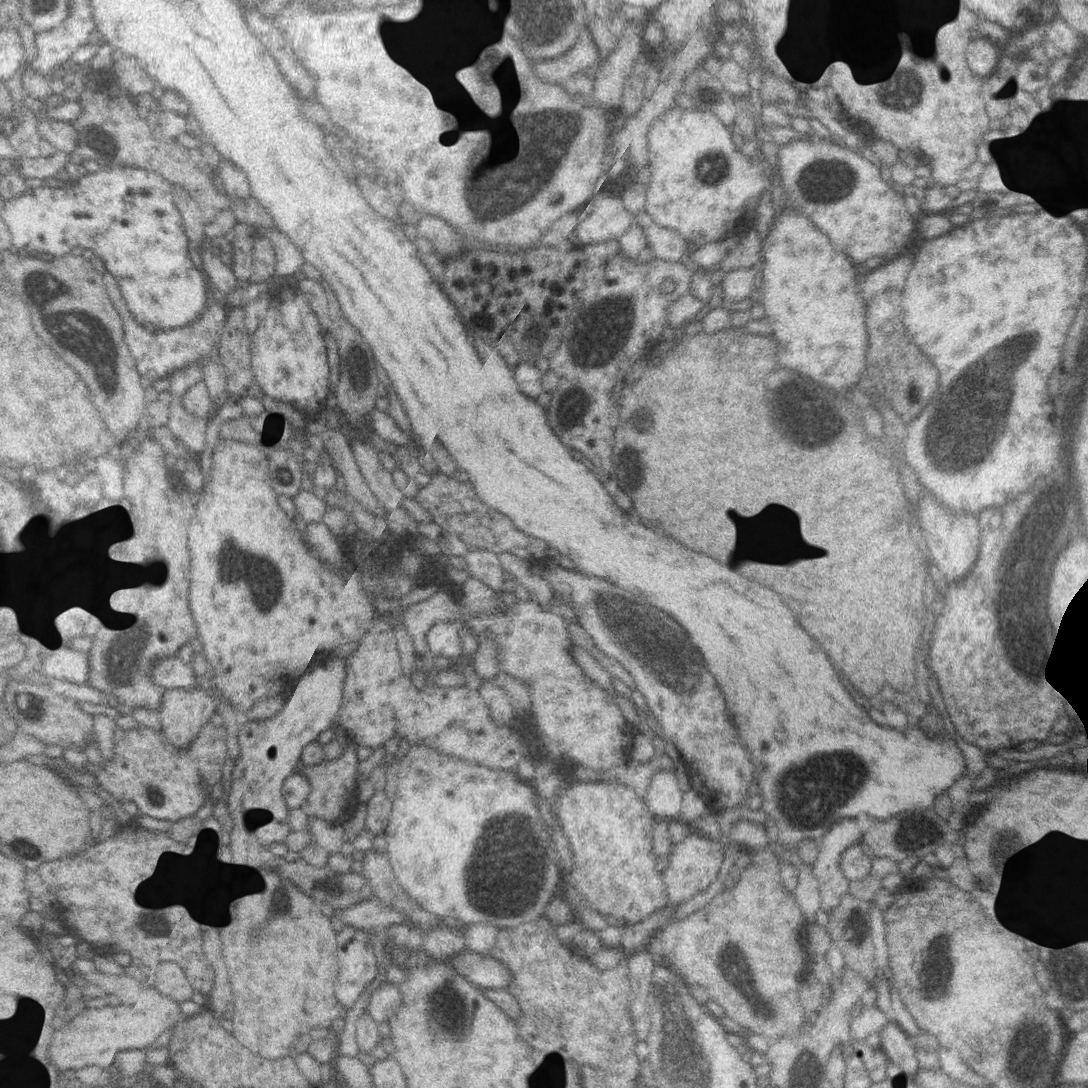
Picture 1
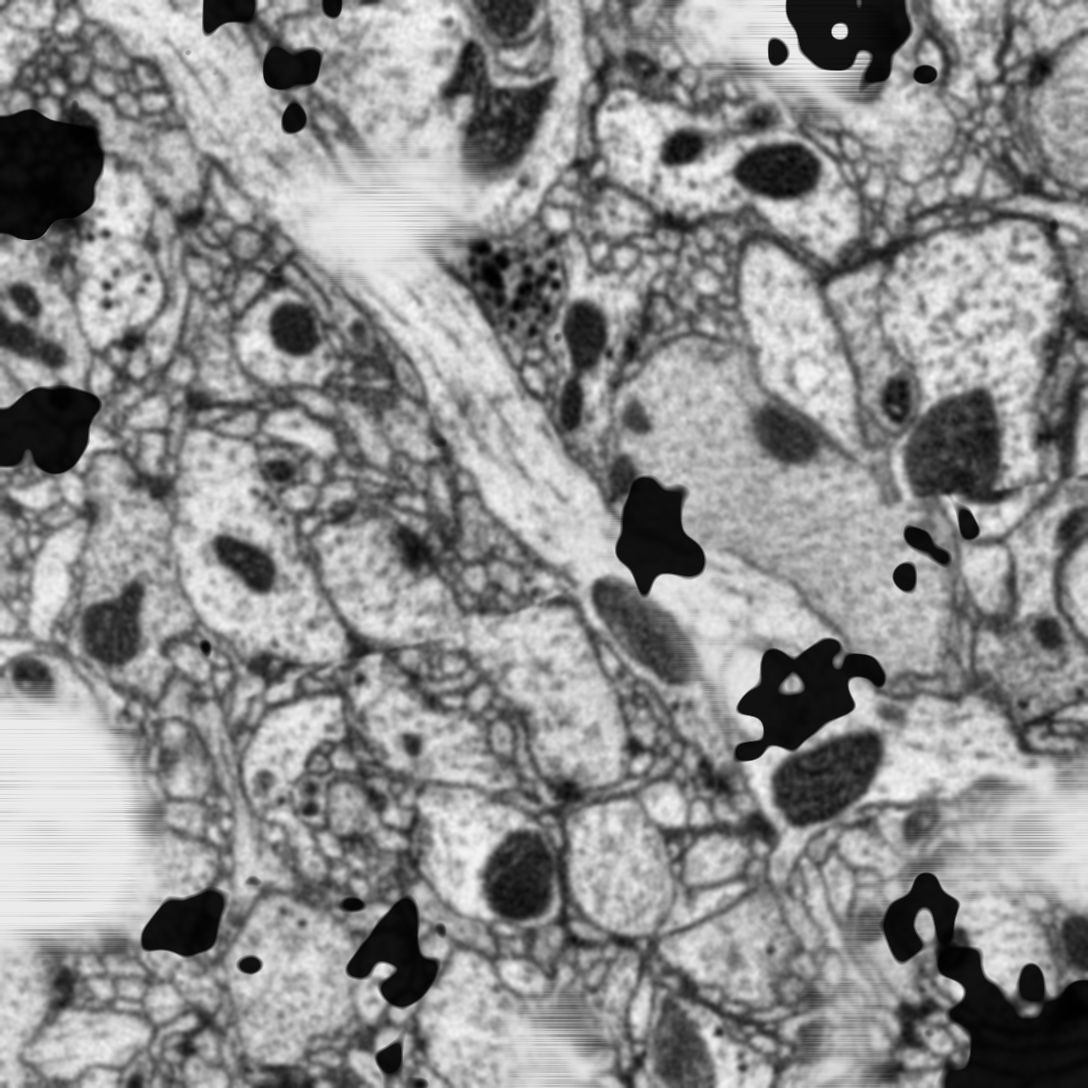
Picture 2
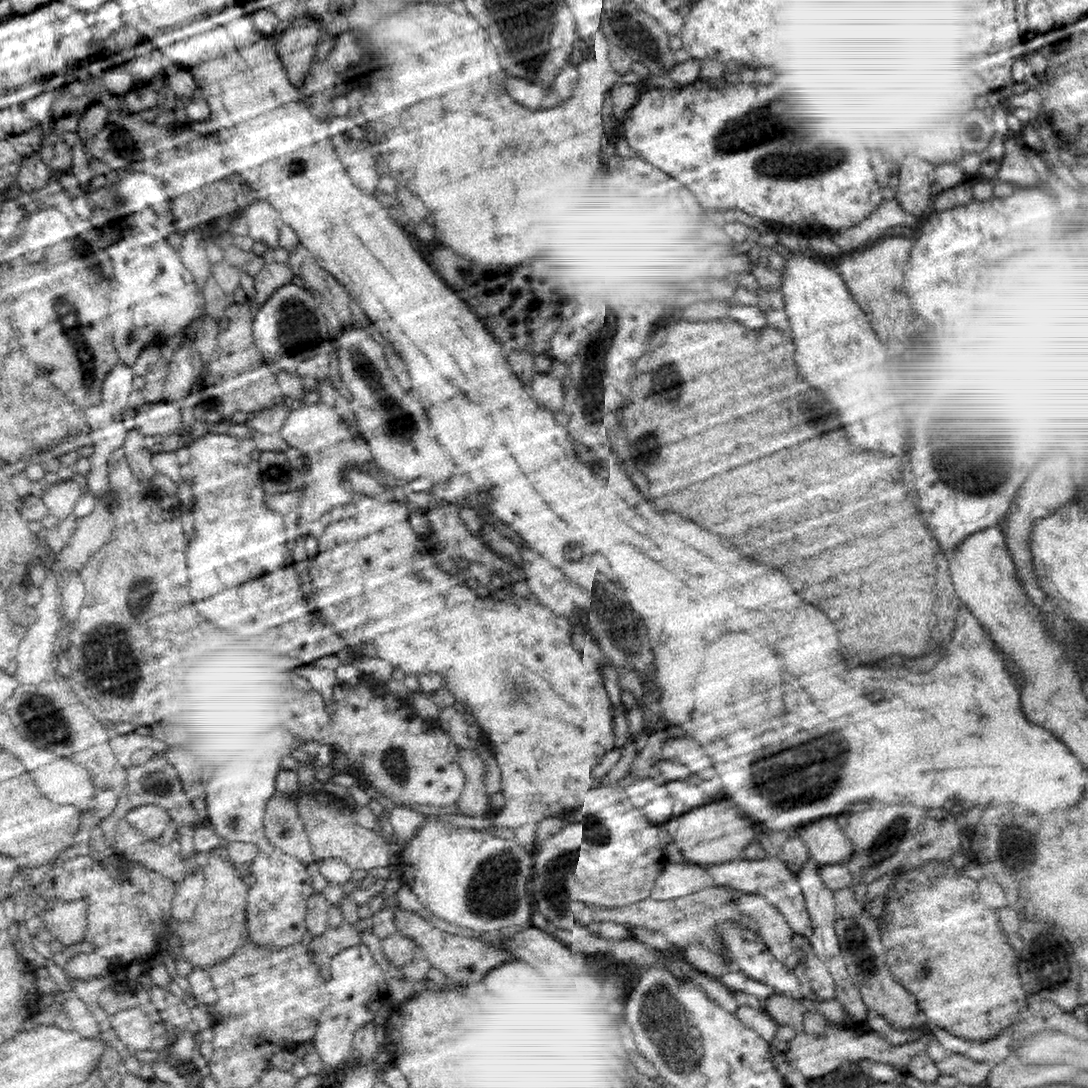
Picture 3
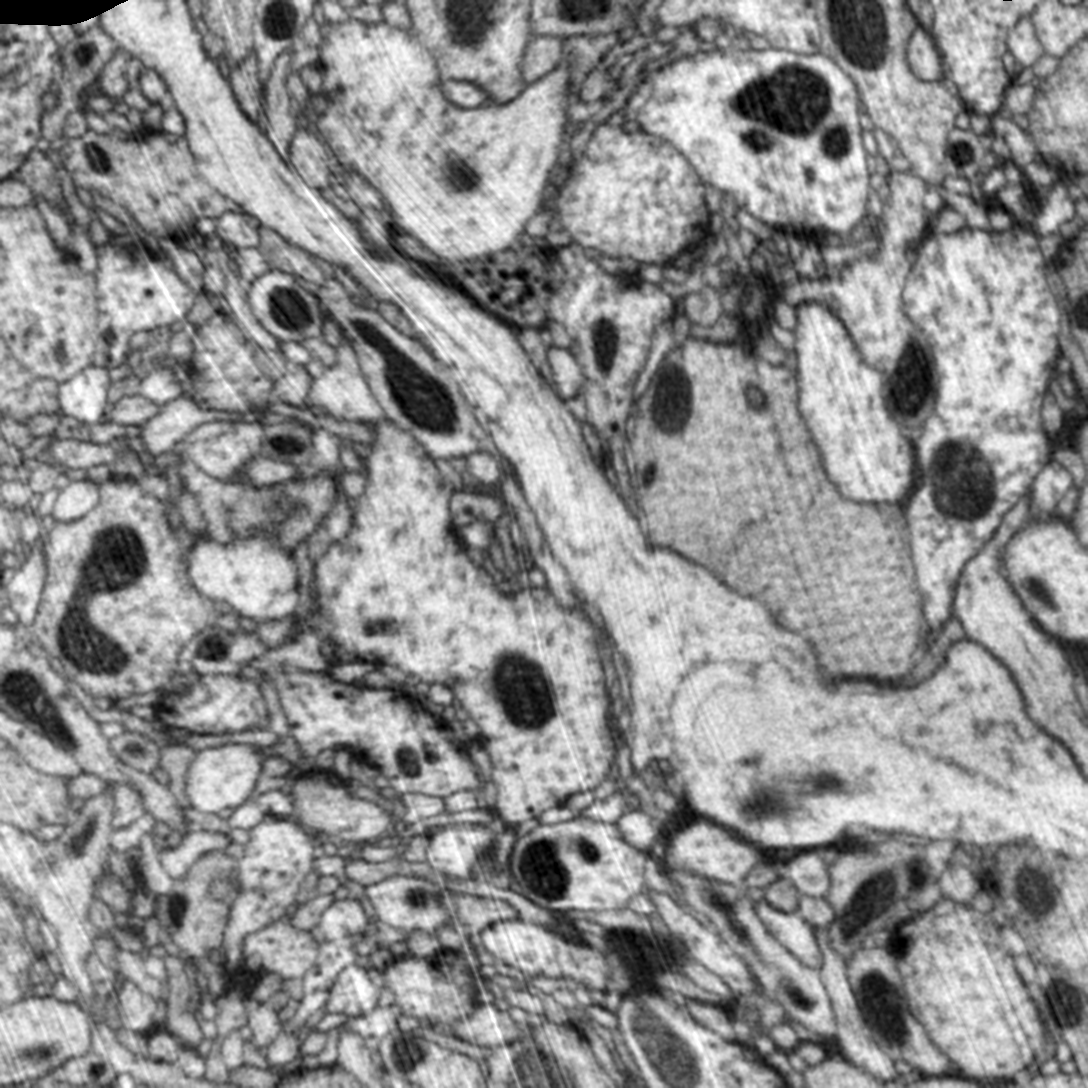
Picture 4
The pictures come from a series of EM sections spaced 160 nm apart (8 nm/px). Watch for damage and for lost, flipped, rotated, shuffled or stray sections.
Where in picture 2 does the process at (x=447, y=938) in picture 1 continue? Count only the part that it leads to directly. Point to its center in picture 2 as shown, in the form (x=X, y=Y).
(x=481, y=1039)

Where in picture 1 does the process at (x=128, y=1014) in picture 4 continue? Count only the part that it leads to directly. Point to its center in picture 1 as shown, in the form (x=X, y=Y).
(x=170, y=980)

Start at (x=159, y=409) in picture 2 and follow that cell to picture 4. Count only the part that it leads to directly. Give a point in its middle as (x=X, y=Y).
(x=132, y=411)

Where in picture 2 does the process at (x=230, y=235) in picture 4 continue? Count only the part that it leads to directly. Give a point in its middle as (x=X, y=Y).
(x=236, y=206)

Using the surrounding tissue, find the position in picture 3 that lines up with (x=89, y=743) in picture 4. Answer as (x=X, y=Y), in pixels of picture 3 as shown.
(x=113, y=771)

